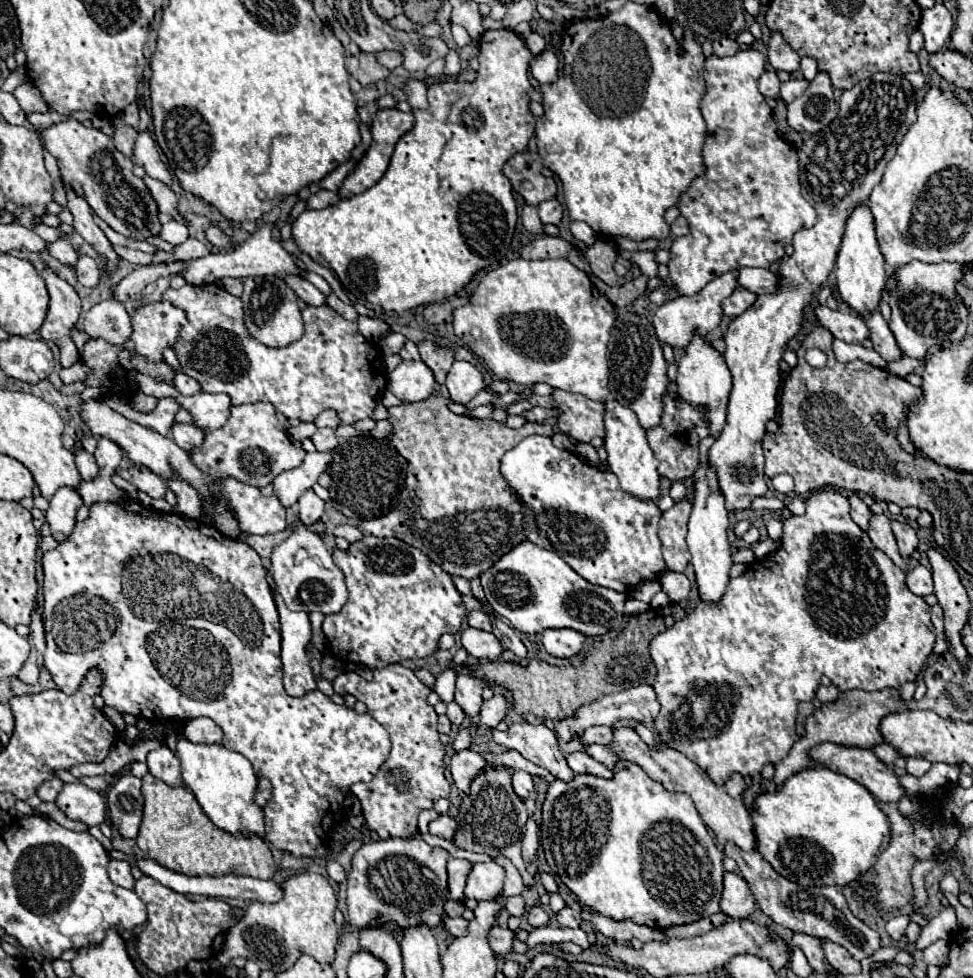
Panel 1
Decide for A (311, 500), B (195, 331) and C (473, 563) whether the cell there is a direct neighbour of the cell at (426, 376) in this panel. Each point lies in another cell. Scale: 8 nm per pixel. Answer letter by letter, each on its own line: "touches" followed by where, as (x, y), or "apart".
A: apart
B: touches (386, 381)
C: touches (418, 401)

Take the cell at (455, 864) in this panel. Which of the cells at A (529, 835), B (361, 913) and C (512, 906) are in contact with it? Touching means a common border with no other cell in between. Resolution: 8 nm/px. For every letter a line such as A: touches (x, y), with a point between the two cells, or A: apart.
A: apart
B: touches (447, 877)
C: apart

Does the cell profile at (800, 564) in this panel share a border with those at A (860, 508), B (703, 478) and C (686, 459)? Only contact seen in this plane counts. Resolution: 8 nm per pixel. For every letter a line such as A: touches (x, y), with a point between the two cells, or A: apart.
A: touches (850, 514)
B: touches (721, 597)
C: apart

